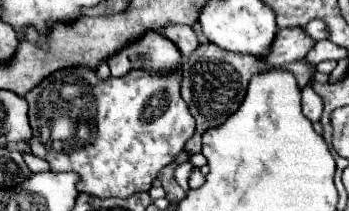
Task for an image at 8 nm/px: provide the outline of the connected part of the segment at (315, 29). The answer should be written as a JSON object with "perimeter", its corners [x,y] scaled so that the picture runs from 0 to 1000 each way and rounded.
{"perimeter":[[[900,90],[900,100],[888,100],[877,128],[871,128],[871,156],[883,156],[894,185],[934,185],[940,166],[934,166],[934,128],[928,128],[928,109],[917,100],[917,90]]]}

